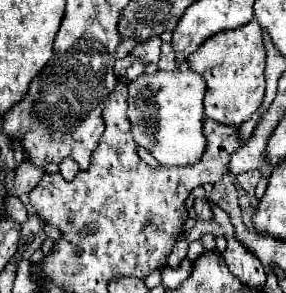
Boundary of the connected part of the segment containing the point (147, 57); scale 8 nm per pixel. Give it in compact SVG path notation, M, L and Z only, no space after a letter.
M154 37L146 43L140 43L132 49L132 53L136 53L138 59L142 59L144 63L158 63L158 55L160 55L160 45L162 45L162 39L160 37Z

